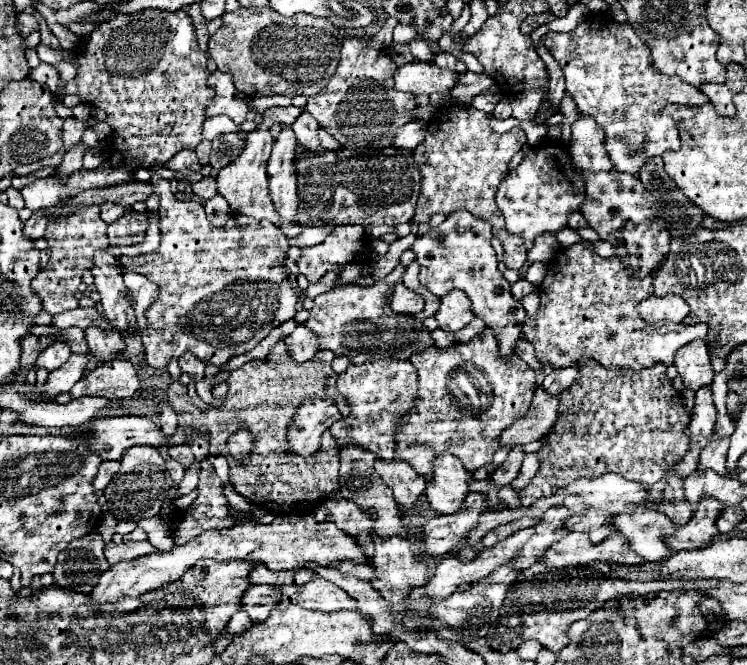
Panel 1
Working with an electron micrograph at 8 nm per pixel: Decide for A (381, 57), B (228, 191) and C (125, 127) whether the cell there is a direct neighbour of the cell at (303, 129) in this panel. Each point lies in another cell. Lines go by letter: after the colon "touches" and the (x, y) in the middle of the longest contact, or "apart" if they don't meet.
A: touches (312, 116)
B: touches (296, 118)
C: apart

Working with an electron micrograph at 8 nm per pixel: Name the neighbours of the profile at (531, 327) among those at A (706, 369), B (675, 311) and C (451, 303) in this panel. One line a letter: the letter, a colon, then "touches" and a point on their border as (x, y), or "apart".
A: touches (686, 345)
B: touches (648, 322)
C: apart

